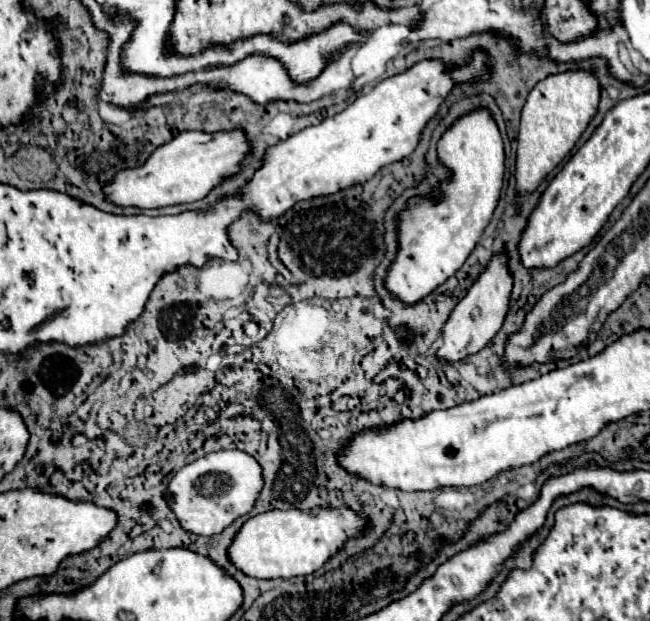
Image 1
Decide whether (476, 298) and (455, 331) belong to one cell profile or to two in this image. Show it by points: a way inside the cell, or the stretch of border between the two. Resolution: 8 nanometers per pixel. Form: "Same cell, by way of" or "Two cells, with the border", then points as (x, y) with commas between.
Same cell, by way of (462, 322)

